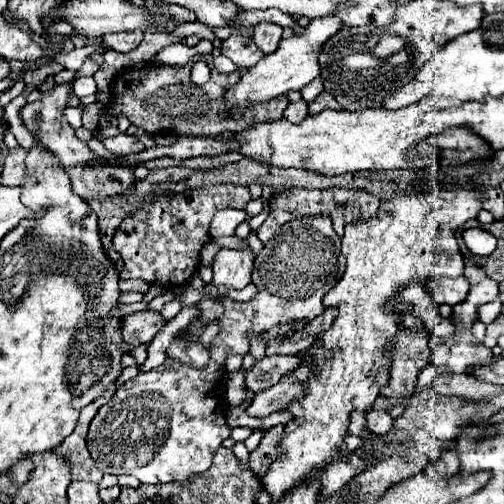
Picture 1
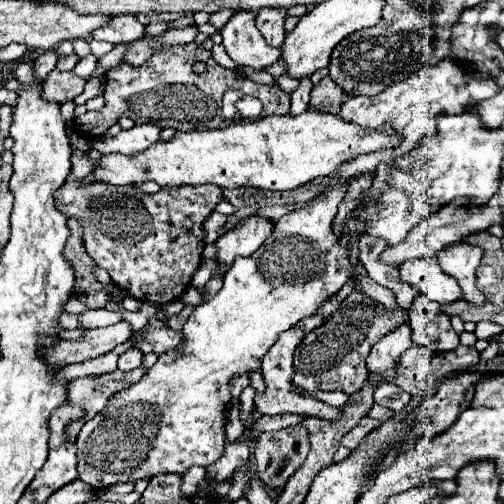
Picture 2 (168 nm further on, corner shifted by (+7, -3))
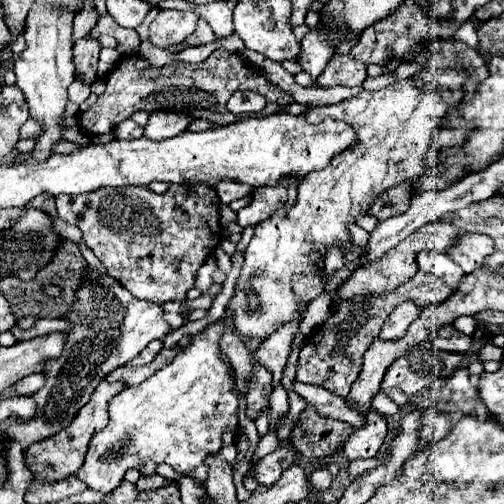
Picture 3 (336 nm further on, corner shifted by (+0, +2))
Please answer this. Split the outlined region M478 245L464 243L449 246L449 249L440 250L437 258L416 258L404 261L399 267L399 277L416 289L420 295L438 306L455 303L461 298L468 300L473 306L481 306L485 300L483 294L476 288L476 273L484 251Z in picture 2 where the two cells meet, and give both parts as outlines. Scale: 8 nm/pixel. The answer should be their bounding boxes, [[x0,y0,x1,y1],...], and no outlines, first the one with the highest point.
[[437,243,485,306],[399,258,463,306]]

